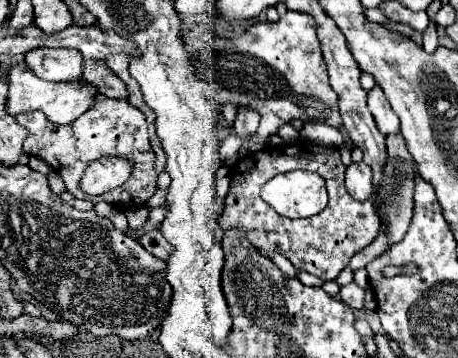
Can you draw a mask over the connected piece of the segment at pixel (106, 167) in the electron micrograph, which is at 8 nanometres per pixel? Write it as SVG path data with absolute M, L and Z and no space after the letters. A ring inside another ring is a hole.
M101 157L85 169L85 175L79 181L81 191L93 197L113 191L131 177L131 169L133 169L133 163L129 159Z

